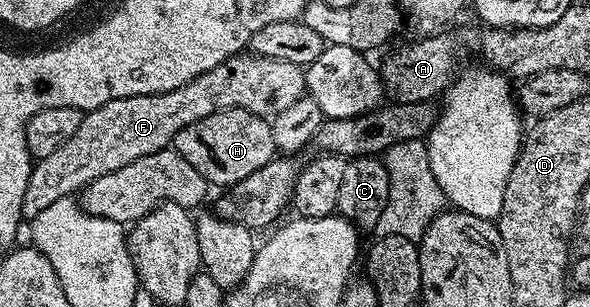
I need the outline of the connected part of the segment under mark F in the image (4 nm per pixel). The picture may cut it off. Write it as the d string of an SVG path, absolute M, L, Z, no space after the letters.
M242 51L236 57L227 59L219 67L191 79L191 83L175 91L115 99L103 107L88 110L82 116L79 131L75 131L75 135L71 135L67 143L59 143L59 147L55 147L51 155L40 158L34 164L31 175L27 179L27 191L23 191L22 218L32 219L56 200L80 194L86 185L99 179L99 175L111 175L111 171L119 171L119 167L127 167L127 163L135 163L135 159L143 159L143 155L155 155L155 151L172 146L174 135L183 131L183 127L207 115L224 109L242 109L251 111L256 117L272 119L279 111L287 111L287 107L291 107L291 103L299 100L305 92L305 69L302 66L280 61L274 57L258 57L252 52Z

